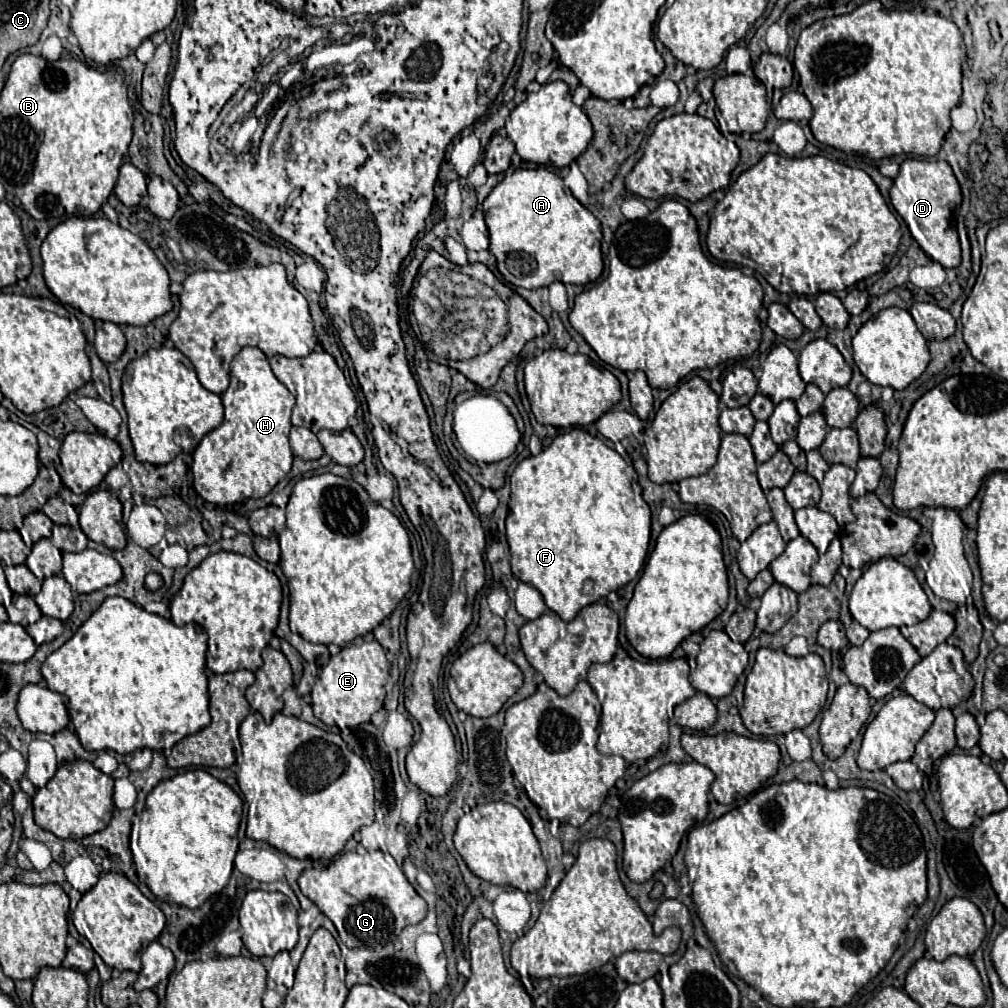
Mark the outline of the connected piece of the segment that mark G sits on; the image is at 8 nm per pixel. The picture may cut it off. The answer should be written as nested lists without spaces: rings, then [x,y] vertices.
[[[383,851],[343,853],[327,867],[303,871],[299,887],[333,921],[347,947],[379,949],[395,941],[403,927],[417,925],[427,915],[425,899],[407,881],[395,859]]]

